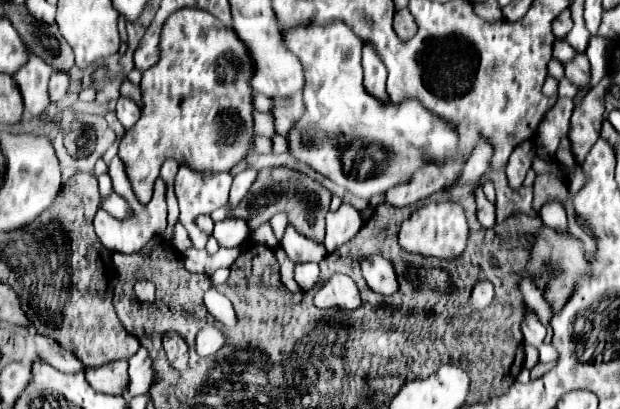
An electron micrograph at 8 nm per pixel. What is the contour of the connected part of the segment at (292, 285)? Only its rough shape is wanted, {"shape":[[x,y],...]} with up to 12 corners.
{"shape":[[282,248],[276,250],[284,286],[302,292],[294,280],[294,266]]}

